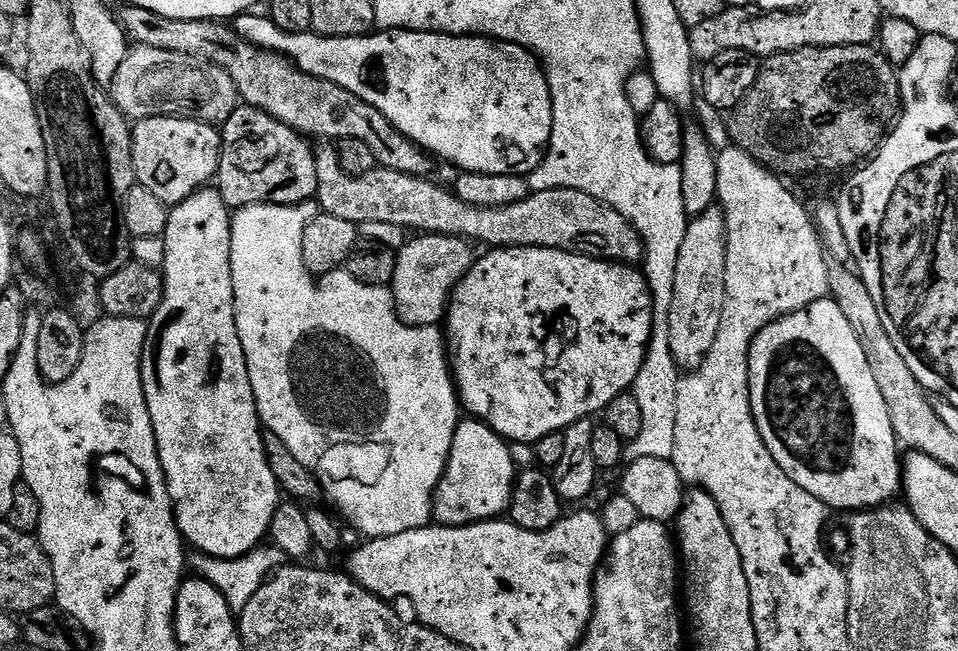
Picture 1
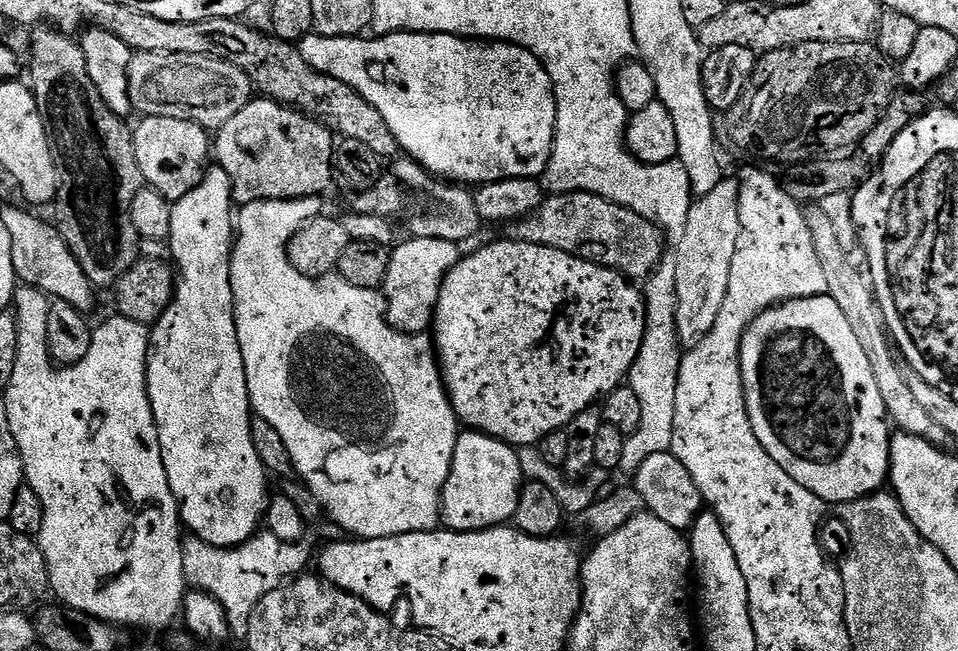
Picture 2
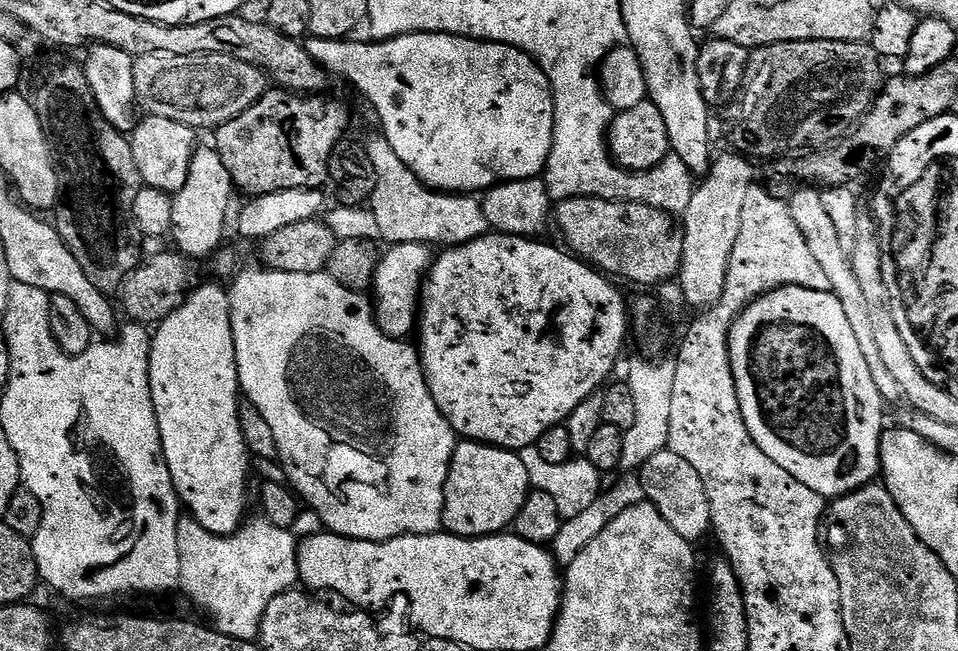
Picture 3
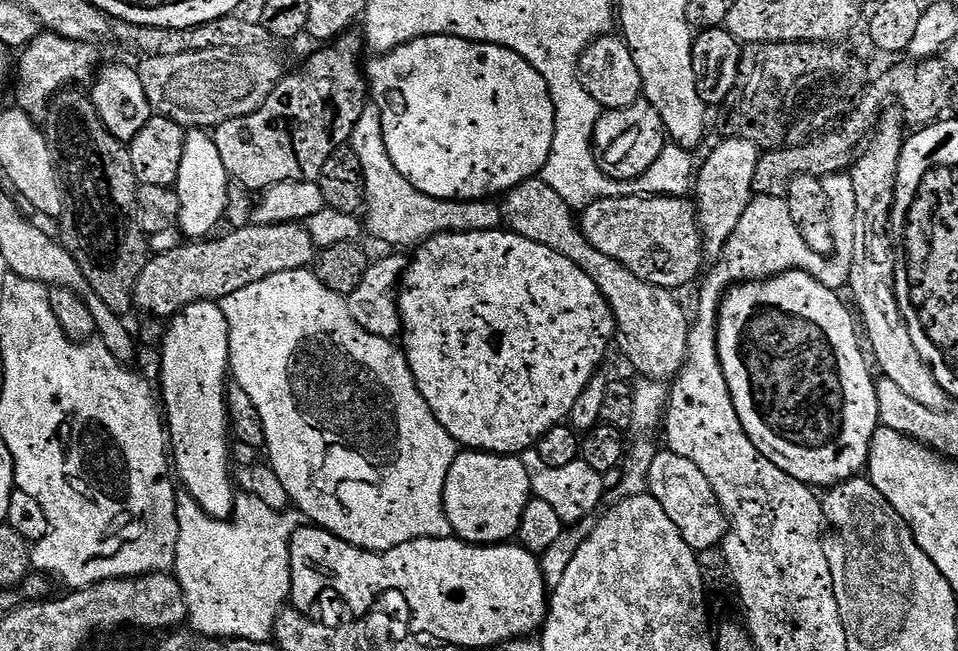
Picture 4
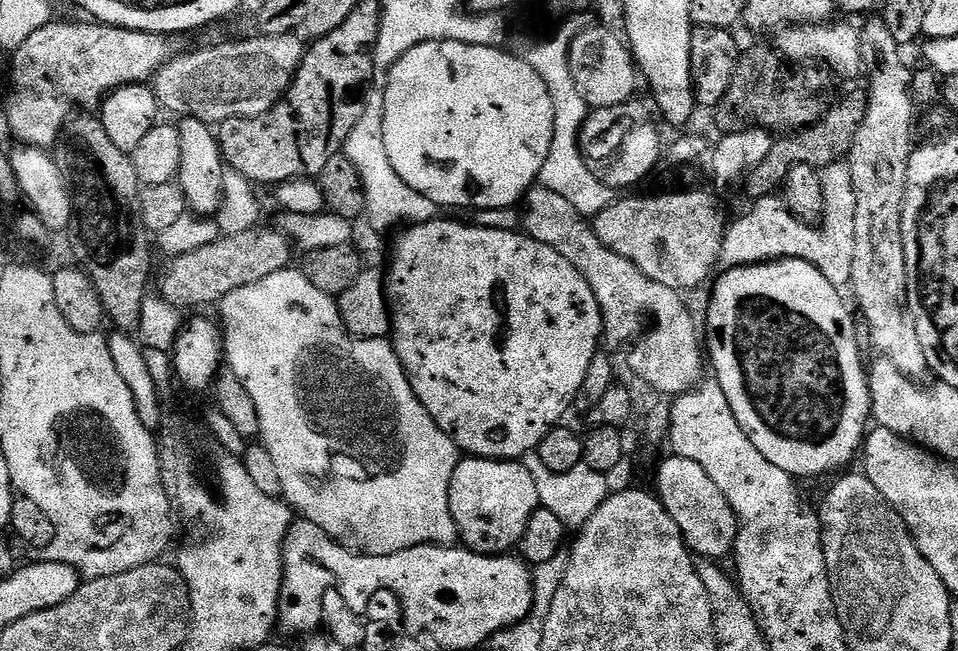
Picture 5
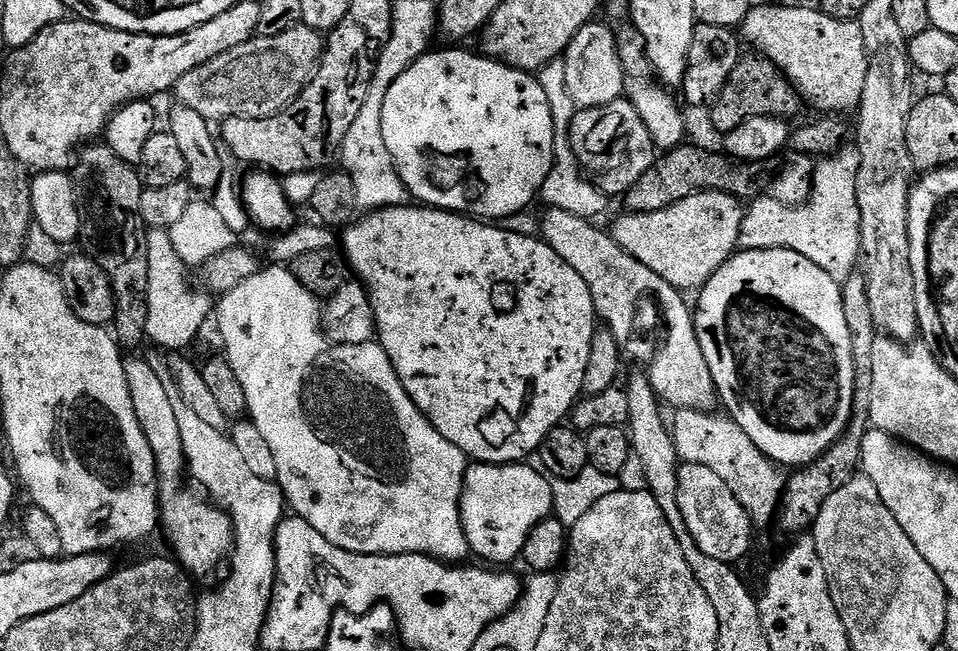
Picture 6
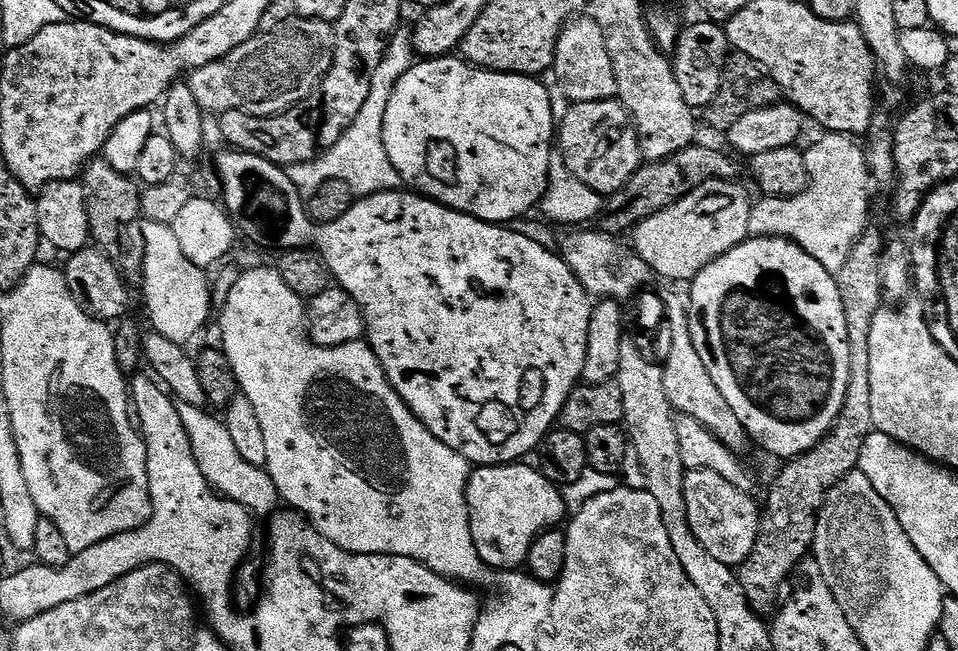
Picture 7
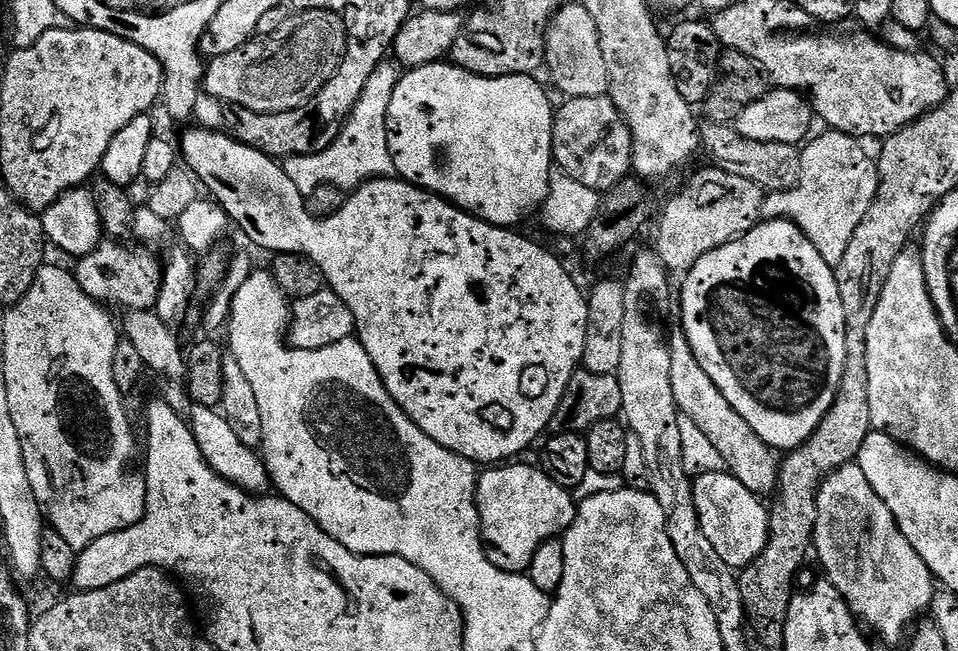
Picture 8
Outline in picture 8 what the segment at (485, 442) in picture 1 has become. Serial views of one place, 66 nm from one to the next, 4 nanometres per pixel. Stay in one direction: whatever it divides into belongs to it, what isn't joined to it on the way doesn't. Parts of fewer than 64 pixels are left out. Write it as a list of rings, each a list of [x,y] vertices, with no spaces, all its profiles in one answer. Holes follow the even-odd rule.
[[[517,462],[492,466],[479,473],[476,481],[476,505],[480,515],[480,537],[488,560],[494,562],[498,570],[521,574],[527,573],[542,542],[563,537],[578,511],[577,501],[569,489],[558,486],[558,482],[554,482],[554,478],[550,478],[538,466]]]

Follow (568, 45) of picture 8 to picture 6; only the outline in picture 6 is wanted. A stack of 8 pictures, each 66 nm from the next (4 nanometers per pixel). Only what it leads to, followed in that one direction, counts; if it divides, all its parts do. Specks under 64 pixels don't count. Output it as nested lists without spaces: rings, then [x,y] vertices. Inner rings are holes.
[[[600,23],[582,26],[562,57],[566,90],[570,90],[570,98],[574,98],[577,109],[606,106],[624,96],[624,67],[622,58],[618,58],[616,33],[611,27]]]

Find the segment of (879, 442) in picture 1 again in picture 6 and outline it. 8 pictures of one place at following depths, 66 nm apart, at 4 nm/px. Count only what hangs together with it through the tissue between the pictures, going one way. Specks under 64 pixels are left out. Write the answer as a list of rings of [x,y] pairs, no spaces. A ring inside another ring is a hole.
[[[740,250],[729,258],[723,266],[715,272],[704,287],[699,289],[700,309],[695,309],[696,333],[698,334],[698,346],[702,346],[702,354],[706,354],[706,366],[710,366],[710,374],[714,374],[714,386],[716,387],[716,395],[721,405],[725,404],[727,415],[736,425],[746,433],[750,438],[750,442],[754,442],[754,446],[758,446],[758,450],[763,456],[767,456],[773,464],[777,466],[785,466],[789,464],[789,469],[795,470],[803,468],[806,464],[812,464],[819,458],[822,453],[828,451],[837,440],[843,436],[844,431],[848,429],[848,423],[852,420],[852,407],[854,406],[854,394],[856,393],[856,371],[854,370],[854,354],[852,353],[852,335],[850,334],[850,326],[846,326],[846,310],[842,310],[842,294],[840,293],[841,285],[836,283],[834,278],[830,278],[830,274],[826,274],[826,270],[822,270],[822,266],[818,266],[814,262],[810,262],[810,258],[806,258],[802,254],[798,254],[794,250]]]

